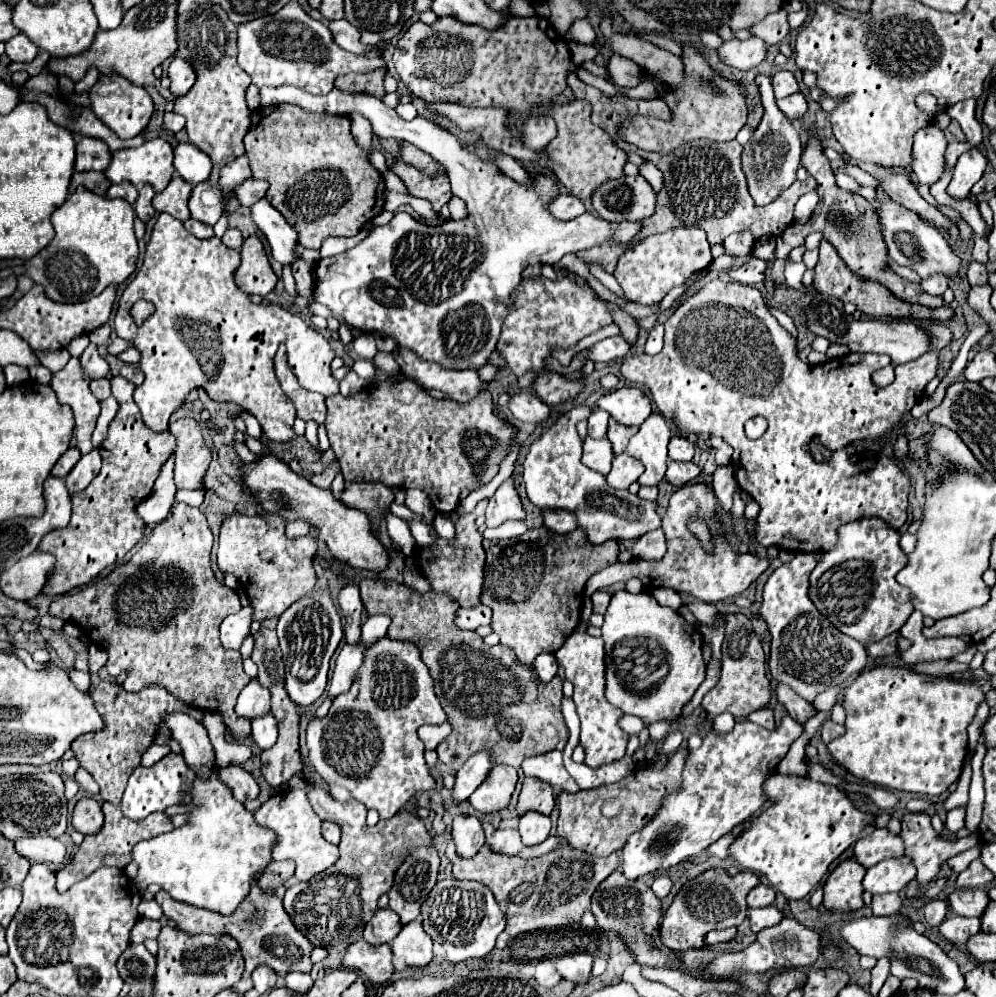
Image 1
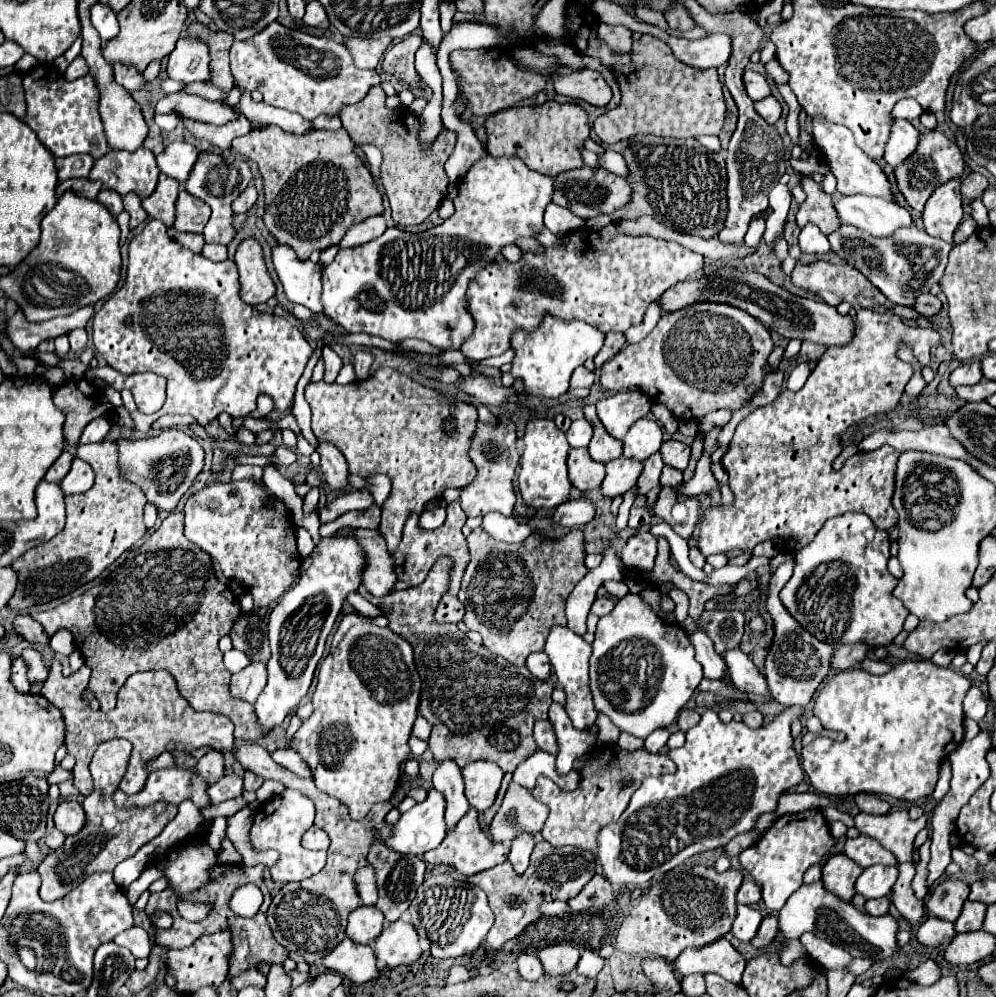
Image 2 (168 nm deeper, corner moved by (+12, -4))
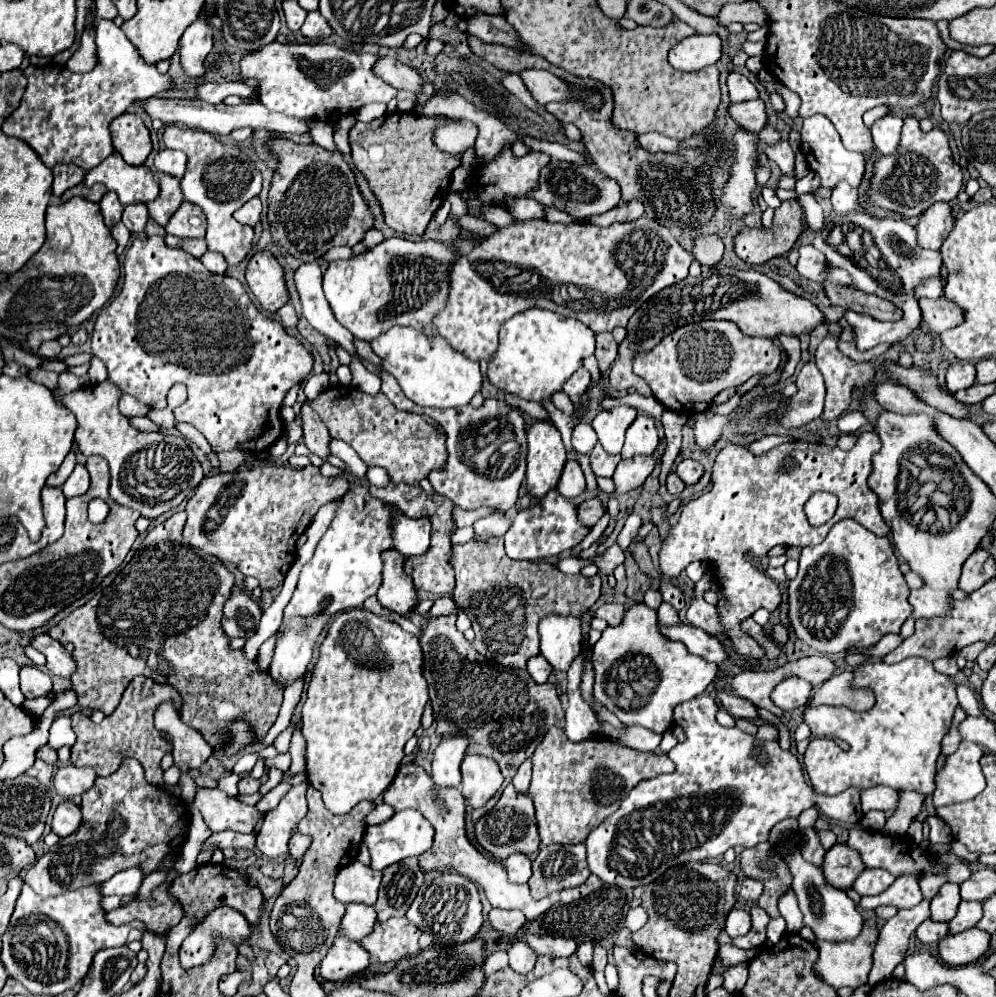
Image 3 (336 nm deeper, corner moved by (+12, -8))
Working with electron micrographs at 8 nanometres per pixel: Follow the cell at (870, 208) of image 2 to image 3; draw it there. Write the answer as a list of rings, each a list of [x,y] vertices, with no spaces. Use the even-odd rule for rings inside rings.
[[[840,181],[840,183],[832,189],[832,205],[834,205],[834,211],[836,211],[836,213],[862,211],[856,189],[850,187],[846,181]]]

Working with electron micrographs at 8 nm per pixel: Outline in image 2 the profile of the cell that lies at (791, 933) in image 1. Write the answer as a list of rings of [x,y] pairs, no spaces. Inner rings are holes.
[[[766,915],[758,933],[756,933],[756,937],[750,943],[756,949],[764,949],[764,947],[770,947],[776,937],[778,937],[778,917],[776,915]]]

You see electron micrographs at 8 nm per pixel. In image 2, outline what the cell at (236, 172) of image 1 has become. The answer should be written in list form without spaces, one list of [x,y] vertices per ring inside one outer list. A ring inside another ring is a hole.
[[[200,153],[200,161],[196,161],[196,169],[192,169],[192,177],[188,177],[184,187],[194,197],[200,197],[202,201],[206,201],[212,209],[212,217],[204,227],[206,243],[224,243],[224,245],[230,243],[230,239],[234,237],[234,227],[232,227],[234,213],[230,209],[230,203],[250,185],[252,179],[254,179],[254,175],[242,157]]]

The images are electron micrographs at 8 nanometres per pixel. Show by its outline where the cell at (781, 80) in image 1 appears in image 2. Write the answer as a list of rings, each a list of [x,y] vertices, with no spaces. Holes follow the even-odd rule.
[[[746,71],[744,73],[744,85],[746,85],[746,91],[752,97],[752,101],[760,101],[760,99],[764,99],[772,93],[766,77],[756,73],[756,71]]]

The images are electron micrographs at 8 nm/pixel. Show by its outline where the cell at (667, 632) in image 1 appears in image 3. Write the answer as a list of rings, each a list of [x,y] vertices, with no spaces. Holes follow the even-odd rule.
[[[638,603],[626,611],[622,625],[608,627],[602,633],[592,649],[594,697],[622,723],[640,723],[650,731],[664,733],[672,727],[674,707],[702,695],[716,677],[718,667],[690,655],[684,643],[660,637],[656,621],[656,611]]]

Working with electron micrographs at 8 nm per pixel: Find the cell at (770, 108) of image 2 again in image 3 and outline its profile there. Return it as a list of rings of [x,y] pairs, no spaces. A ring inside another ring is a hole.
[[[760,99],[732,103],[728,107],[728,113],[738,123],[738,127],[750,133],[758,133],[766,125],[766,109]]]

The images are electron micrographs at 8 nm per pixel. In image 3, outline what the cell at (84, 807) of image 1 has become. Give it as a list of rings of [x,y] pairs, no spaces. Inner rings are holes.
[[[62,801],[58,805],[58,809],[54,811],[54,819],[52,819],[52,831],[58,837],[68,837],[70,833],[74,833],[80,827],[82,821],[82,813],[80,807],[74,805],[72,801]]]

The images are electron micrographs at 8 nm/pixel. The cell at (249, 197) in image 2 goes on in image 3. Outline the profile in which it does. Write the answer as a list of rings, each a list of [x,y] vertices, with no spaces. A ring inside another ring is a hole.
[[[254,197],[254,199],[250,199],[246,205],[242,205],[236,213],[234,213],[234,217],[240,221],[240,223],[244,223],[244,225],[256,225],[258,221],[260,221],[260,213],[262,213],[262,203],[260,203],[260,199],[258,197]]]

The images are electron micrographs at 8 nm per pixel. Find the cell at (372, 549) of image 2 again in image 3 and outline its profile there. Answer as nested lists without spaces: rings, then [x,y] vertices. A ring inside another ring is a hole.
[[[396,549],[384,553],[384,581],[378,591],[378,601],[402,617],[420,603],[412,579],[404,573],[404,557]]]

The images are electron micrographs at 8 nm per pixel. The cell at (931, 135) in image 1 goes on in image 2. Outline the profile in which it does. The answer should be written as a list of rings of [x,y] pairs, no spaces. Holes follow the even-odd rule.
[[[896,119],[892,127],[892,137],[888,139],[884,161],[894,169],[900,167],[918,147],[920,131],[906,119]]]

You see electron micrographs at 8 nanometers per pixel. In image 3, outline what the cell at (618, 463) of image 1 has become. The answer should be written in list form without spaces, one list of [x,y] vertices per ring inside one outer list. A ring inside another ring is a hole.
[[[636,455],[630,459],[622,459],[612,477],[612,481],[616,483],[616,493],[626,493],[630,489],[642,487],[646,477],[654,471],[656,463],[658,461],[652,455]]]

